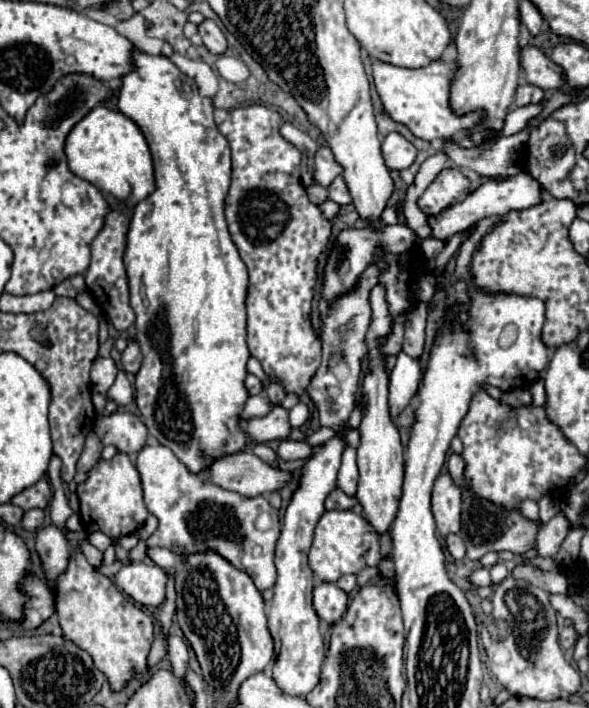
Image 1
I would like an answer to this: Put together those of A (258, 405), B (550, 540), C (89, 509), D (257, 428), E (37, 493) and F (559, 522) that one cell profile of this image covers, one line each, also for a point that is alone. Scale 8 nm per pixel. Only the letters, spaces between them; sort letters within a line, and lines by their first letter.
A
B F
C
D
E

